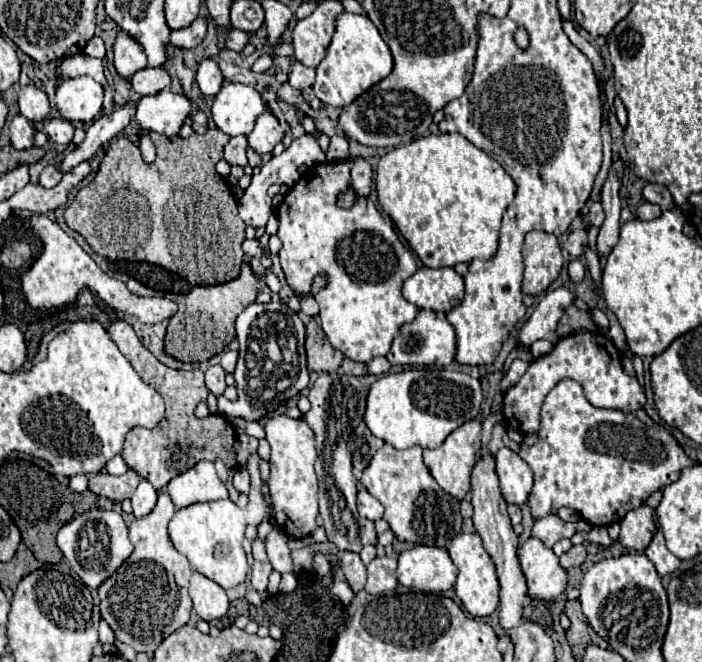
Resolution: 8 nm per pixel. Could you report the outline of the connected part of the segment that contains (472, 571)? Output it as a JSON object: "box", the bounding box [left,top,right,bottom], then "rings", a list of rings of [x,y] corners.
{"box":[449,533,499,617],"rings":[[[461,533],[461,535],[457,535],[449,545],[449,555],[451,555],[453,563],[459,569],[459,575],[457,575],[457,581],[455,581],[453,589],[455,589],[457,597],[461,599],[463,607],[473,617],[491,615],[499,605],[499,581],[497,581],[495,565],[493,565],[489,553],[485,551],[485,547],[481,543],[481,537],[477,533]]]}

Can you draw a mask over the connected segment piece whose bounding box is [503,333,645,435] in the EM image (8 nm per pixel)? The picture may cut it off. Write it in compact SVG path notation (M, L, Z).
M575 333L559 339L553 351L545 357L535 359L517 385L505 391L503 397L503 417L509 427L521 435L531 435L539 431L539 411L545 395L557 385L557 381L573 377L585 391L591 405L603 409L621 409L625 413L641 409L645 405L645 391L637 377L627 375L621 369L621 353L613 341L599 333Z

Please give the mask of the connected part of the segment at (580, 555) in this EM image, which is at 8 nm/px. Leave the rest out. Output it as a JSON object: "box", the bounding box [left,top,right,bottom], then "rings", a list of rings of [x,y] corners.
{"box":[559,545,587,569],"rings":[[[573,545],[567,553],[563,553],[563,555],[559,557],[559,565],[561,565],[563,569],[569,569],[569,567],[579,567],[579,565],[583,565],[585,557],[587,557],[585,547],[583,547],[583,545]]]}

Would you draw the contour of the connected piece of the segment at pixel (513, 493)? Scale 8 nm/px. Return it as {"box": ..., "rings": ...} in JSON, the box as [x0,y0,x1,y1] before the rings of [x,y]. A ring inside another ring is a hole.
{"box":[493,447,533,505],"rings":[[[501,447],[493,457],[495,457],[495,471],[505,501],[523,505],[529,499],[533,487],[533,471],[509,447]]]}

